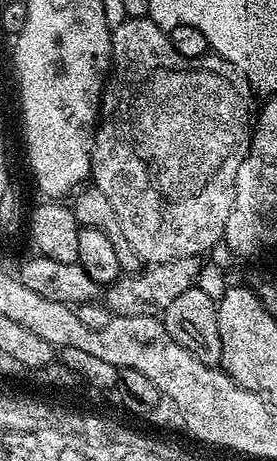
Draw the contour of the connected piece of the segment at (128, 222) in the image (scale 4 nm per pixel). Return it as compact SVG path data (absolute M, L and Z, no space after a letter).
M131 16L121 21L112 29L113 54L111 67L107 73L105 86L101 90L101 107L99 123L93 134L93 151L91 153L91 180L103 192L104 197L111 202L119 224L123 228L124 237L131 242L135 254L146 265L175 262L175 258L204 257L204 252L212 250L216 244L222 243L225 227L233 217L235 206L235 182L239 178L239 166L243 166L243 158L247 158L249 138L253 134L255 123L255 93L250 88L245 76L231 62L222 56L206 54L199 58L183 58L175 46L171 46L168 31L160 28L152 18Z

